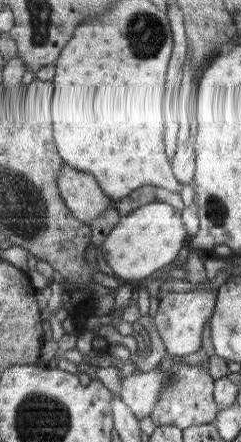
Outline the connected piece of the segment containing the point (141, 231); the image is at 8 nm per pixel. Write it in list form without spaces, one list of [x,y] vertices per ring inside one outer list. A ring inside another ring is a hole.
[[[155,202],[140,207],[123,221],[108,236],[103,244],[105,259],[113,267],[122,282],[138,284],[151,277],[155,271],[175,263],[187,245],[191,233],[185,225],[183,210],[169,202]]]

